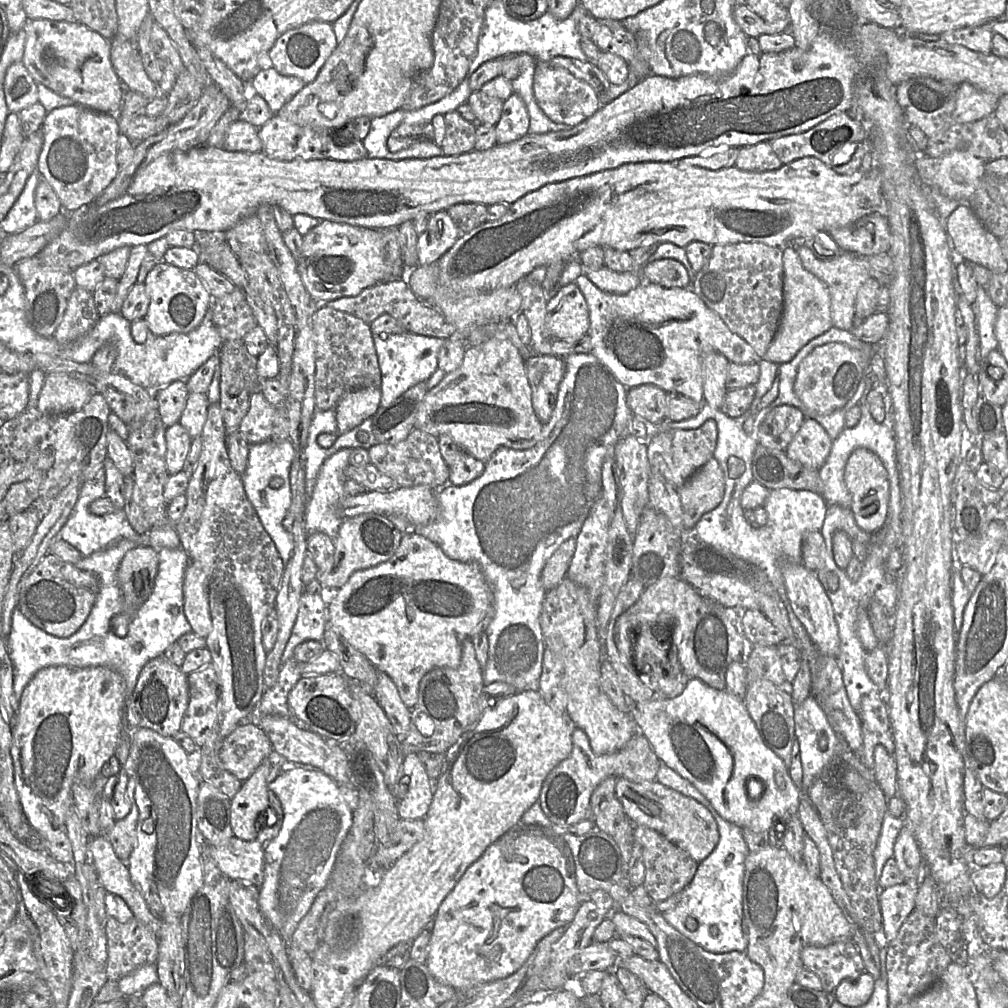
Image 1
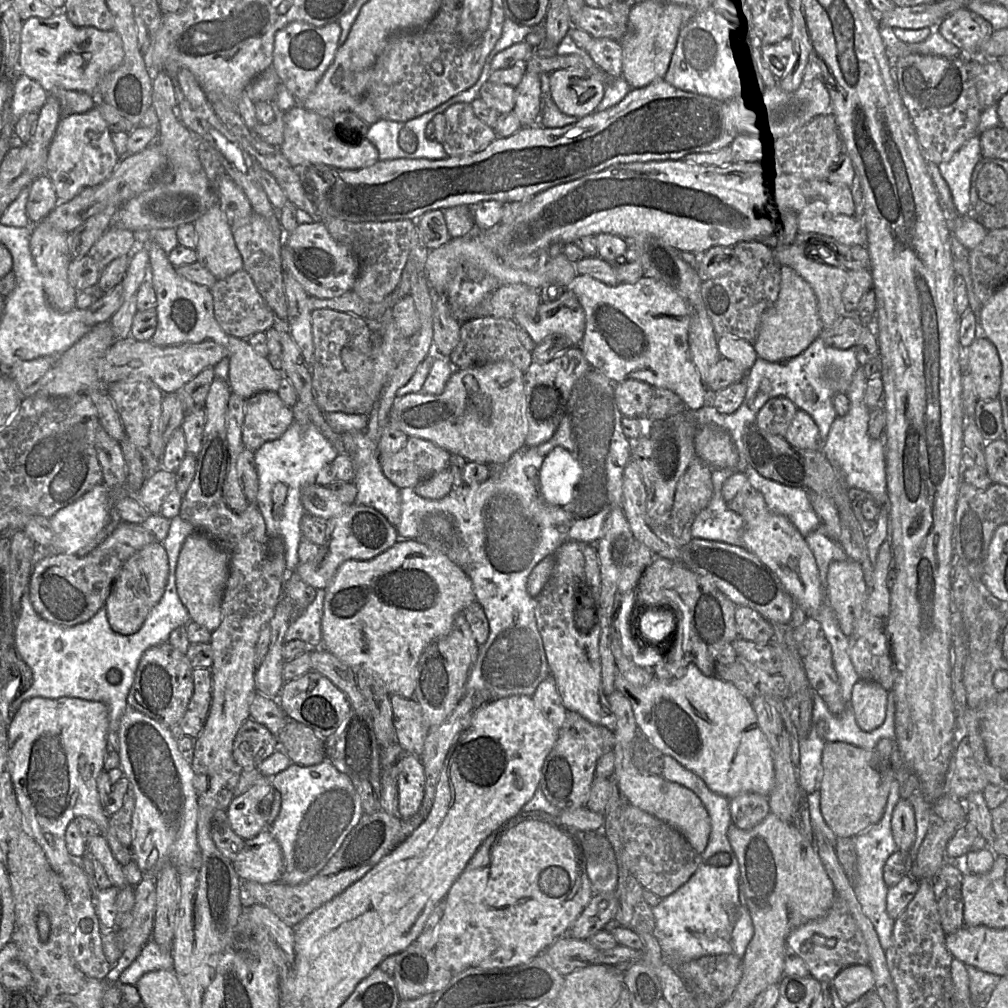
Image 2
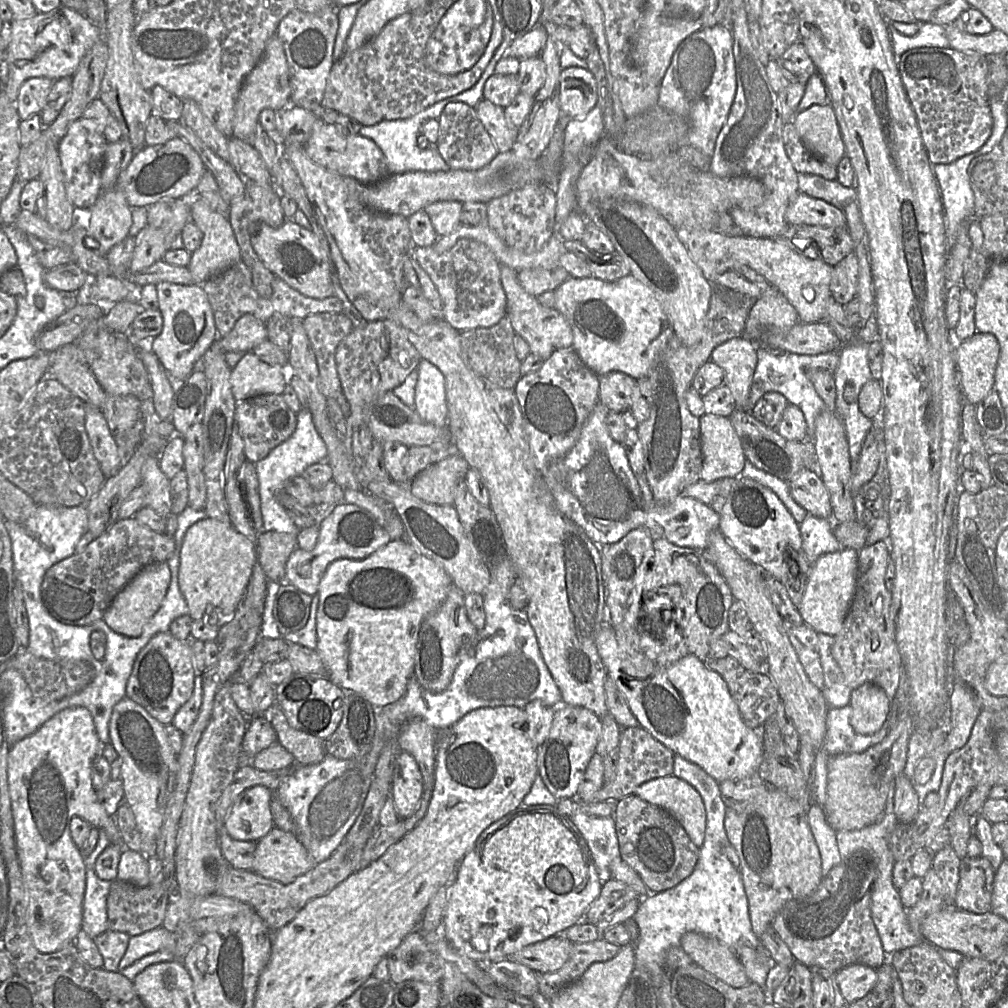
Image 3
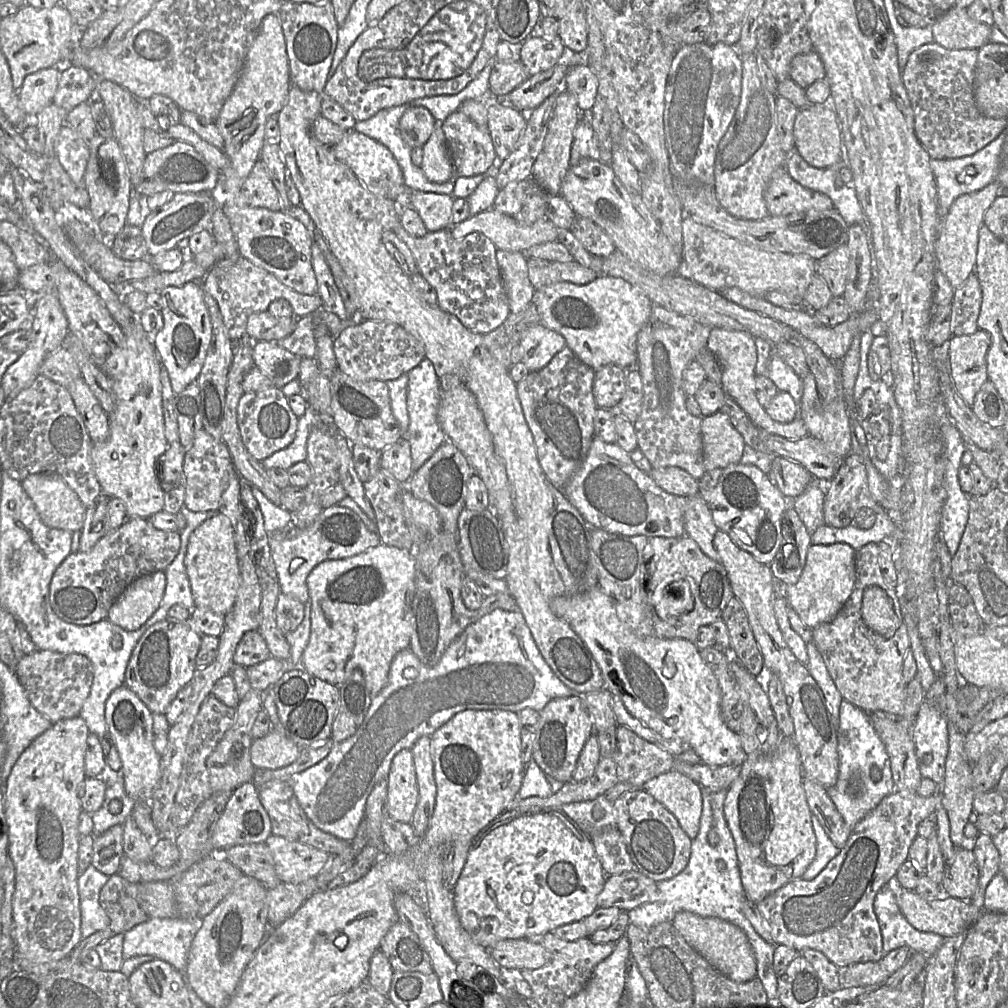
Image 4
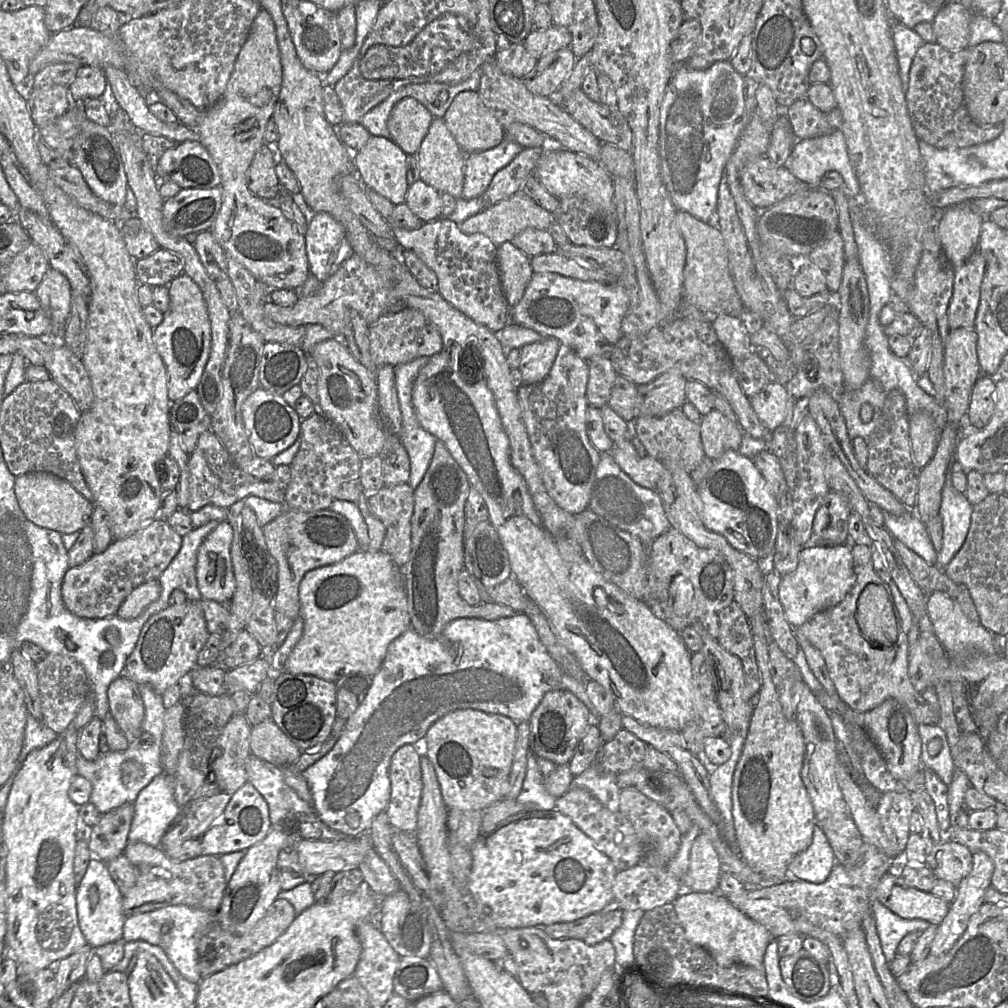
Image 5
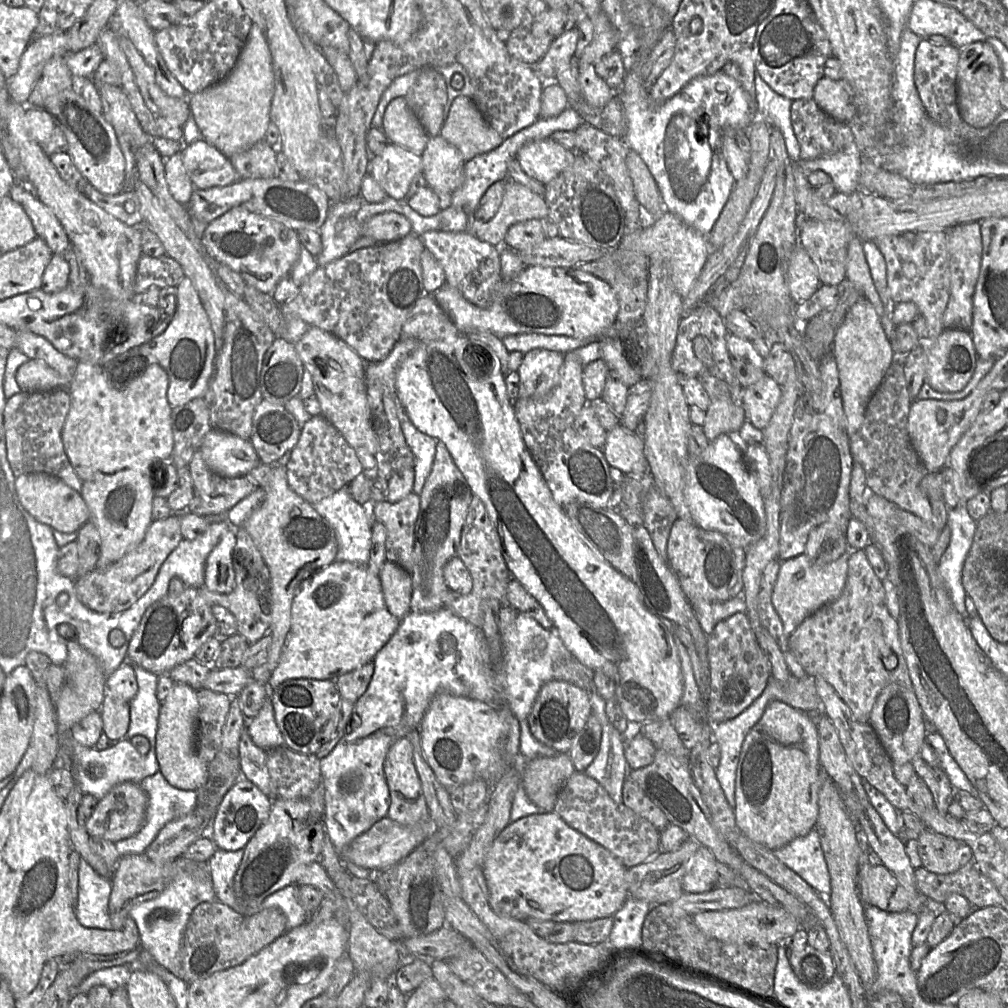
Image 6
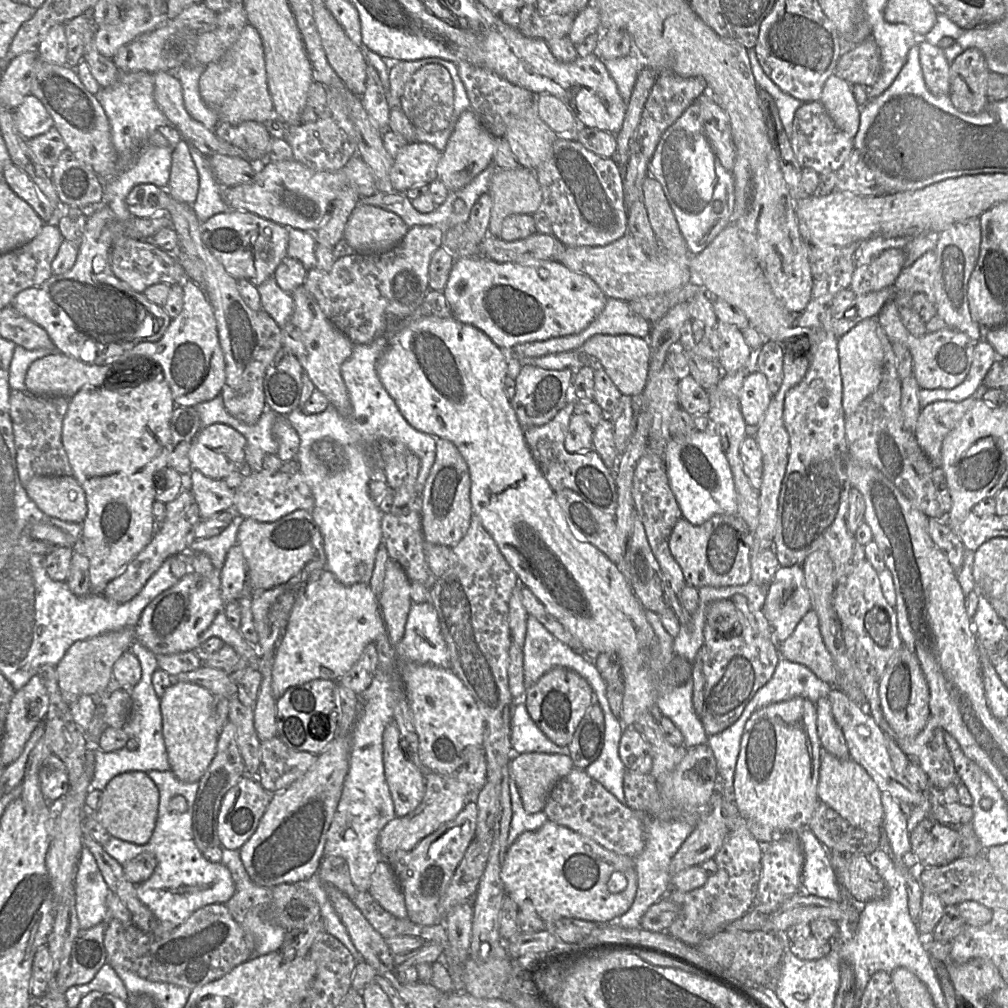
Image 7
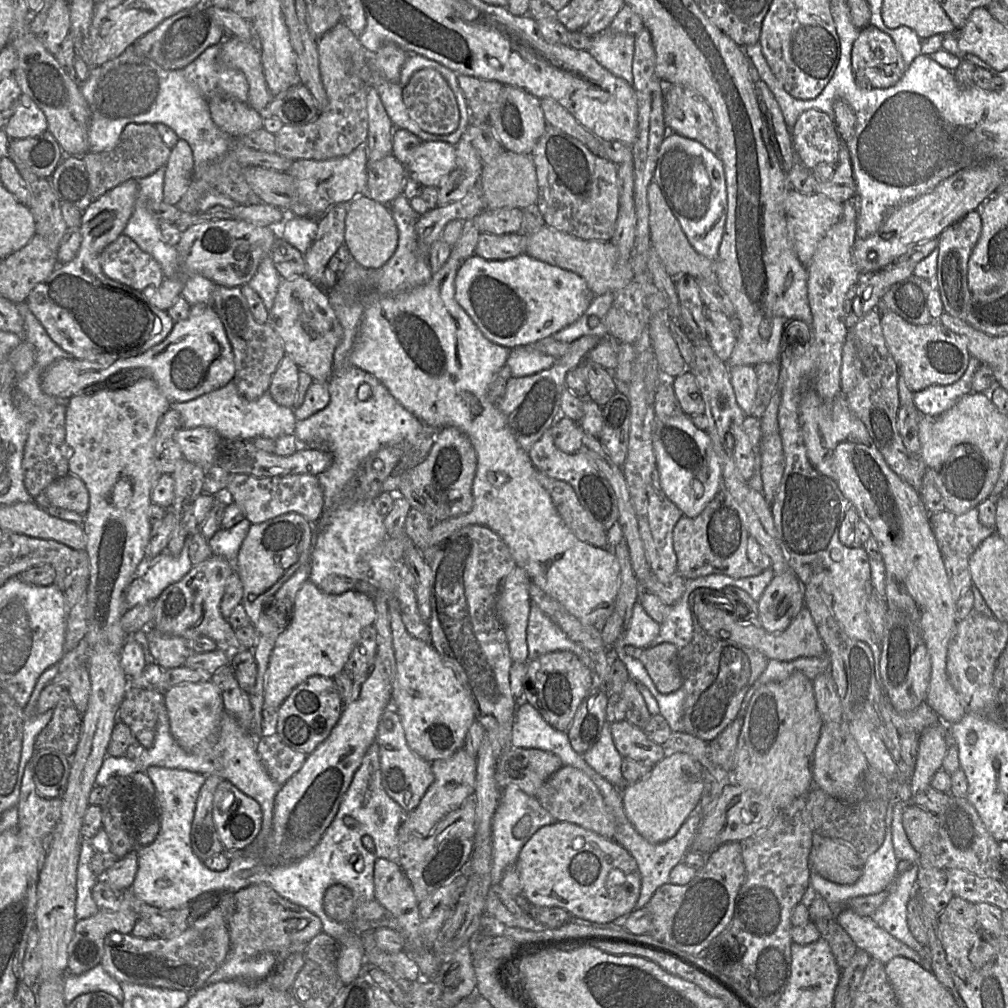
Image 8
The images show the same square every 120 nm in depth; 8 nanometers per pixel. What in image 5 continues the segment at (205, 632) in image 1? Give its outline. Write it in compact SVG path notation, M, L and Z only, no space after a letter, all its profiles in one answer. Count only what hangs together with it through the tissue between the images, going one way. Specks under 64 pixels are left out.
M227 520L219 522L201 543L197 552L196 580L201 596L228 604L236 590L231 561L233 529Z

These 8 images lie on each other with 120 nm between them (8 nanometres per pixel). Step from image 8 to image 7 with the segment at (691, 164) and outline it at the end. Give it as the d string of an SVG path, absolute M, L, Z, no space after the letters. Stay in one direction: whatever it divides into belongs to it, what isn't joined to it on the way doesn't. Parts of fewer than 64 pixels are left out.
M704 92L700 95L684 112L683 114L670 126L668 127L663 135L661 136L659 143L655 149L653 156L651 157L648 163L648 173L653 178L655 178L661 185L663 192L667 198L667 201L674 213L675 219L680 228L681 234L684 237L687 246L692 254L698 254L704 250L714 239L715 237L728 225L730 224L731 215L734 207L734 179L732 172L726 170L718 159L715 150L708 140L704 132L703 126L703 116L700 112L700 107L702 103L714 102L711 94Z

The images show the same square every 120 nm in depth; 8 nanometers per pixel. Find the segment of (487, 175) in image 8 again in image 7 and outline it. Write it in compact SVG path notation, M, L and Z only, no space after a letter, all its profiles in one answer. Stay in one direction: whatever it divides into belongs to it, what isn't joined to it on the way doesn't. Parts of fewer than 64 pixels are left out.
M524 167L516 169L498 168L493 175L488 193L492 197L492 209L488 235L499 237L505 218L513 214L532 215L542 209L542 192L535 171Z

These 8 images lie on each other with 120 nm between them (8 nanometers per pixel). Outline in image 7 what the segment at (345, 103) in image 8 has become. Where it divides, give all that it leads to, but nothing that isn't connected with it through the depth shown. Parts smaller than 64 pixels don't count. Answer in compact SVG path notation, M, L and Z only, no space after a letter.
M327 93L327 105L324 113L314 123L300 124L287 128L285 138L290 145L293 160L317 172L335 172L343 168L351 158L357 155L357 137L354 126L341 105Z

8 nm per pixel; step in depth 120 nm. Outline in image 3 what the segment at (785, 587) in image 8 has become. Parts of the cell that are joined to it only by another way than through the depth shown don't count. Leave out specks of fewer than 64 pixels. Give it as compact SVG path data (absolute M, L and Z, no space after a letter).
M844 548L824 554L811 566L798 611L804 623L817 633L835 636L841 631L856 589L858 554L855 549Z

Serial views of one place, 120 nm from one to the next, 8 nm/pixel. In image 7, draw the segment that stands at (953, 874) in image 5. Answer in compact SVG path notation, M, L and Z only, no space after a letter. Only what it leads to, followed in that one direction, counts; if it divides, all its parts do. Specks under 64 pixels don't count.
M929 816L909 833L909 839L911 850L923 868L946 865L961 857L961 838L956 828Z

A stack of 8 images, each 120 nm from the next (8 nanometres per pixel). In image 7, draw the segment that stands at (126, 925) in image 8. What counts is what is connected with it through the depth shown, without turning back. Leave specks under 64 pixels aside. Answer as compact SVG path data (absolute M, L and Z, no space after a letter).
M107 921L89 929L80 929L70 954L70 959L62 971L59 991L64 994L72 986L89 983L100 968L107 963L104 947L104 933Z

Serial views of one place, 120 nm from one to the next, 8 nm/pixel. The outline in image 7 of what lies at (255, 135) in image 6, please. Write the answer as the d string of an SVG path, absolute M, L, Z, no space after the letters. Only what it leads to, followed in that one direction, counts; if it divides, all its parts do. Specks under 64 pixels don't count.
M250 24L236 43L217 62L209 64L199 80L204 103L220 112L220 122L237 125L244 121L265 123L274 115L268 90L264 48L258 31Z

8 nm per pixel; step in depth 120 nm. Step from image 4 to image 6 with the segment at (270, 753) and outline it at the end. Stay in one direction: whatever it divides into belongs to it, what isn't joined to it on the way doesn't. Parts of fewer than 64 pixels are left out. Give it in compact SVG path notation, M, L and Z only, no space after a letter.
M271 692L258 714L248 721L247 730L255 745L265 751L285 746L275 721Z

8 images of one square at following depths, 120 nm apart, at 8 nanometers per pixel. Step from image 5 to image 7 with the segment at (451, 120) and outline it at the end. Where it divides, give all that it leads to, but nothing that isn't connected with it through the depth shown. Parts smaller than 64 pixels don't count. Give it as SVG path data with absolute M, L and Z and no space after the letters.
M471 109L462 112L444 151L441 152L437 180L440 180L449 192L463 188L492 163L494 149L495 137L482 126L475 113Z

